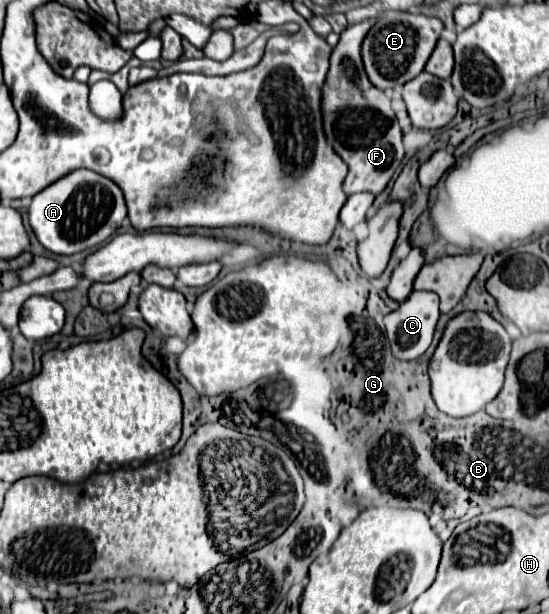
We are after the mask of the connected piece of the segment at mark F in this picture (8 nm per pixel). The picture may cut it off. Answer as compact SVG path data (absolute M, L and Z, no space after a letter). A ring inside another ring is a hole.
M364 20L360 24L348 26L340 34L340 42L332 50L330 70L322 86L322 130L328 144L348 166L348 174L344 180L346 196L352 196L356 192L370 192L378 196L388 186L394 172L404 160L402 132L390 106L390 98L378 88L372 88L370 80L364 76L360 44L370 26L372 20Z

